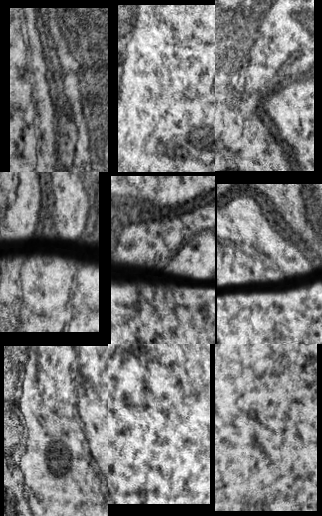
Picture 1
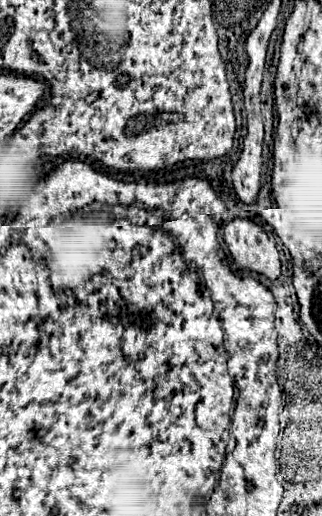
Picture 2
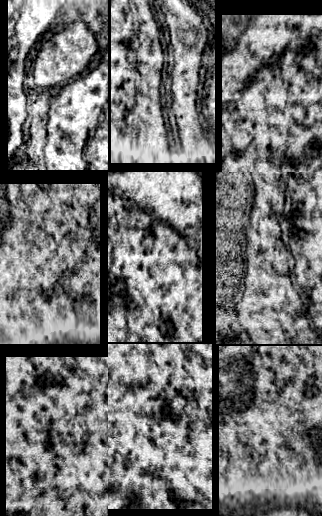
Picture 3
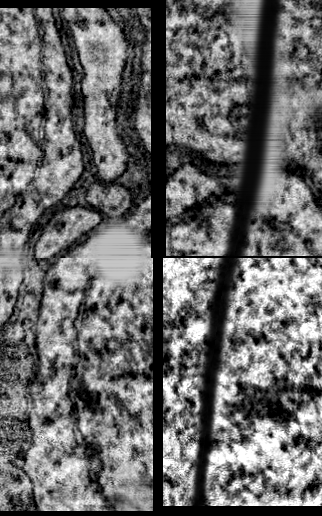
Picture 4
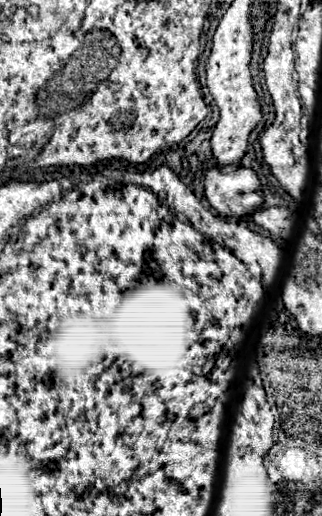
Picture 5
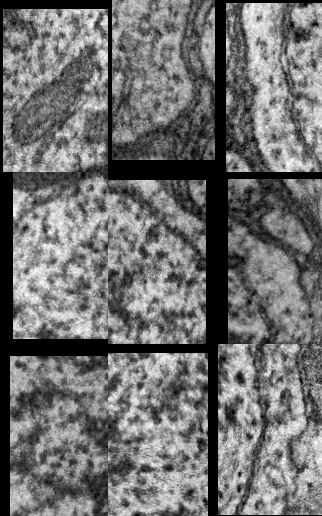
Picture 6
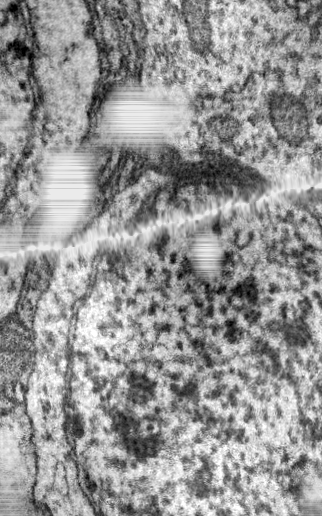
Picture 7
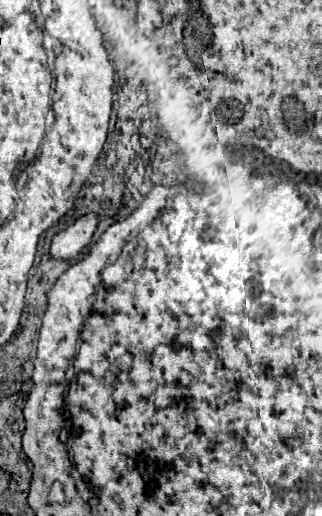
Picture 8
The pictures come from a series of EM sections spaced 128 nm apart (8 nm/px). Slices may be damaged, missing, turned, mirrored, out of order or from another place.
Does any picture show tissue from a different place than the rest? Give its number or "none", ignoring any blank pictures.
none

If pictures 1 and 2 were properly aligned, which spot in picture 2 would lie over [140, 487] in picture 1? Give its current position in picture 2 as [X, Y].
[167, 510]

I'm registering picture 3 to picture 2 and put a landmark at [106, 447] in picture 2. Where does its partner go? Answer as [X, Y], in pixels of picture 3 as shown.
[107, 448]

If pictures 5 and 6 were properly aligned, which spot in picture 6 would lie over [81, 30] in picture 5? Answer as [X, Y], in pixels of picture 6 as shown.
[72, 33]

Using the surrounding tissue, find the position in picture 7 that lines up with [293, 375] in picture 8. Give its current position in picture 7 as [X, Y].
[298, 374]

